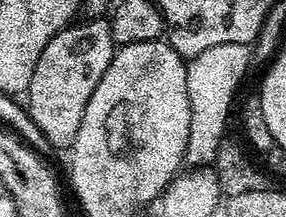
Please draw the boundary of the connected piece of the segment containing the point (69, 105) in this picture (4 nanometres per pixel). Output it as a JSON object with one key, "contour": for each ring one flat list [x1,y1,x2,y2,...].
{"contour":[[86,18,83,21,83,24,60,29,48,46,44,46,40,62,36,62,36,70,32,70,32,82,24,93,24,107,32,122,40,126,44,138,48,138,55,149,66,150,73,145,84,118,84,106,88,106,92,90,100,86,100,78,104,78,104,70,108,70,116,51,109,19]]}

